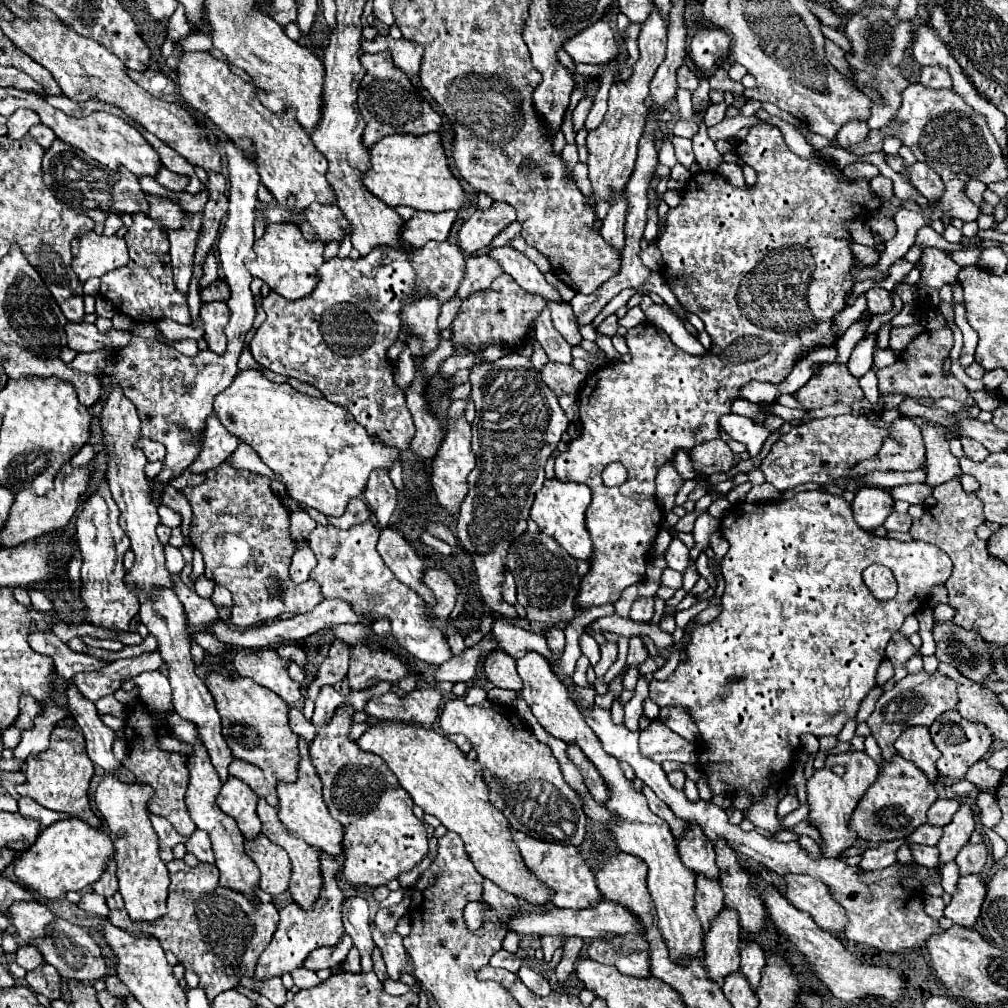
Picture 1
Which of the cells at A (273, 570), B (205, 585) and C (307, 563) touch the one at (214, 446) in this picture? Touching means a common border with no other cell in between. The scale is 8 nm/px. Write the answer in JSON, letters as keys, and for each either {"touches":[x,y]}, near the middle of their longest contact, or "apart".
{"A":{"touches":[218,465]},"B":"apart","C":"apart"}

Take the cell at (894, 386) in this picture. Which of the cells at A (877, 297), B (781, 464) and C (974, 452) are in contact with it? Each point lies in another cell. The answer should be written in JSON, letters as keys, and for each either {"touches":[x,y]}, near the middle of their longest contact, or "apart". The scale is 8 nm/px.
{"A":"apart","B":{"touches":[858,415]},"C":"apart"}

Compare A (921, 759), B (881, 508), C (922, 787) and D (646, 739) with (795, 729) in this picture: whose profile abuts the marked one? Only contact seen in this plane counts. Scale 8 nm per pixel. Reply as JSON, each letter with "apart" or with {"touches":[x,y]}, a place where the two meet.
{"A":"apart","B":{"touches":[856,521]},"C":"apart","D":{"touches":[698,753]}}

